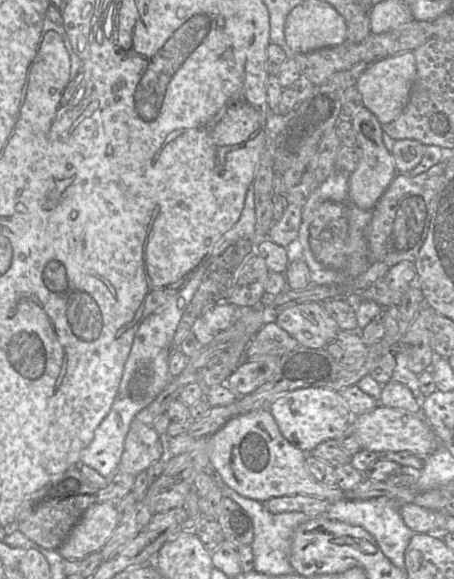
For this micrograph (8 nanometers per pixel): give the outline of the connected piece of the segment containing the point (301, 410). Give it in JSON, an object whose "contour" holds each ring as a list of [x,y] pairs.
{"contour":[[[319,387],[300,388],[280,395],[270,404],[269,411],[283,437],[307,454],[322,442],[339,439],[353,417],[338,392]]]}

